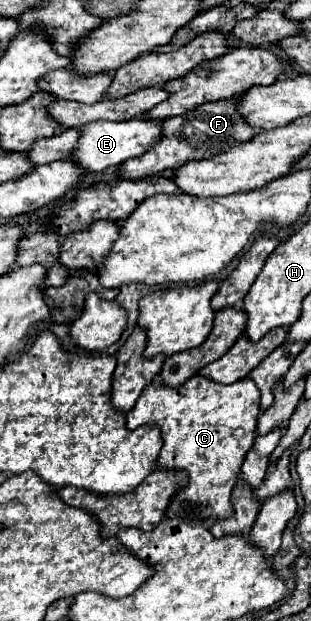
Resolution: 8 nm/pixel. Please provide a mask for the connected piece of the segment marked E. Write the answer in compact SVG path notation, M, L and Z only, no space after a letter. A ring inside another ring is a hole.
M145 115L129 119L129 121L93 121L93 125L81 127L81 145L75 149L73 159L87 171L87 173L97 173L107 167L117 167L125 163L127 159L141 157L145 151L149 151L157 141L161 139L161 123L155 119L147 119Z

